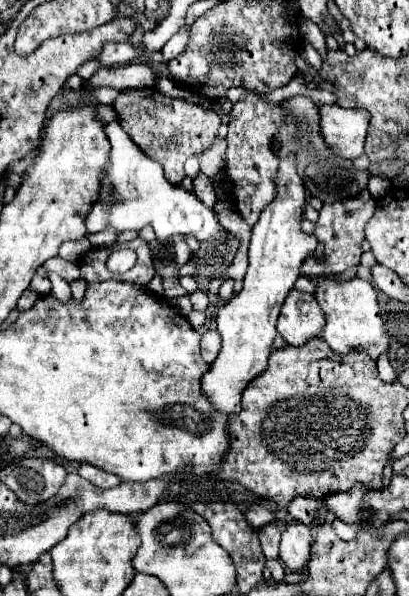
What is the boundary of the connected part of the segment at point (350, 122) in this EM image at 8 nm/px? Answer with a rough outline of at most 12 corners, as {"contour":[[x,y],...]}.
{"contour":[[319,107],[325,145],[343,159],[363,153],[369,113]]}

